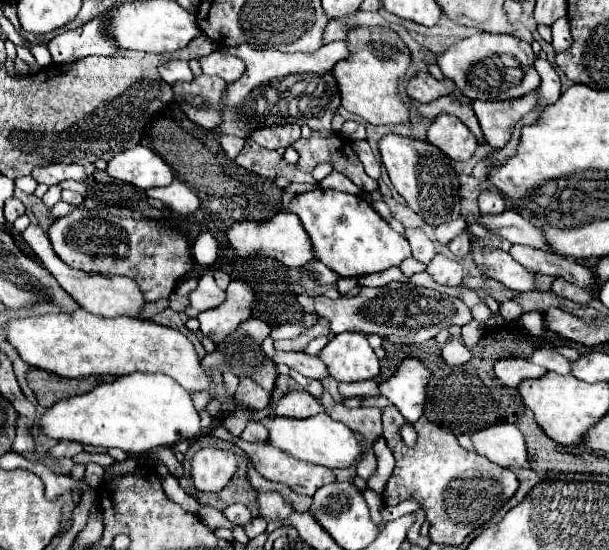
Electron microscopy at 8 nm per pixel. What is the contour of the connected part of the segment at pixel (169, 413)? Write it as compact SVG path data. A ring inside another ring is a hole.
M130 373L112 383L98 385L84 395L58 401L44 413L40 425L54 439L70 439L106 449L118 447L126 453L144 453L158 445L170 447L202 435L192 395L162 373Z

